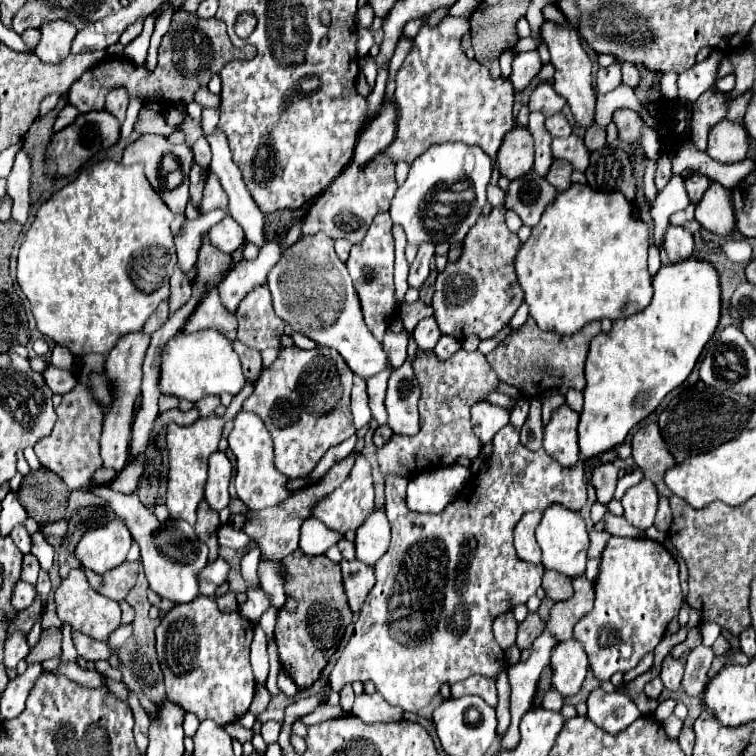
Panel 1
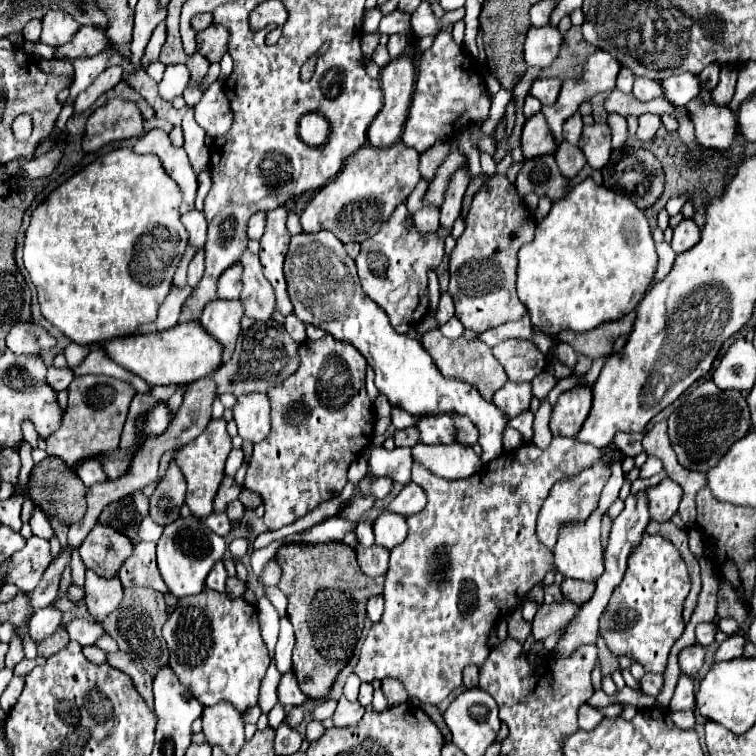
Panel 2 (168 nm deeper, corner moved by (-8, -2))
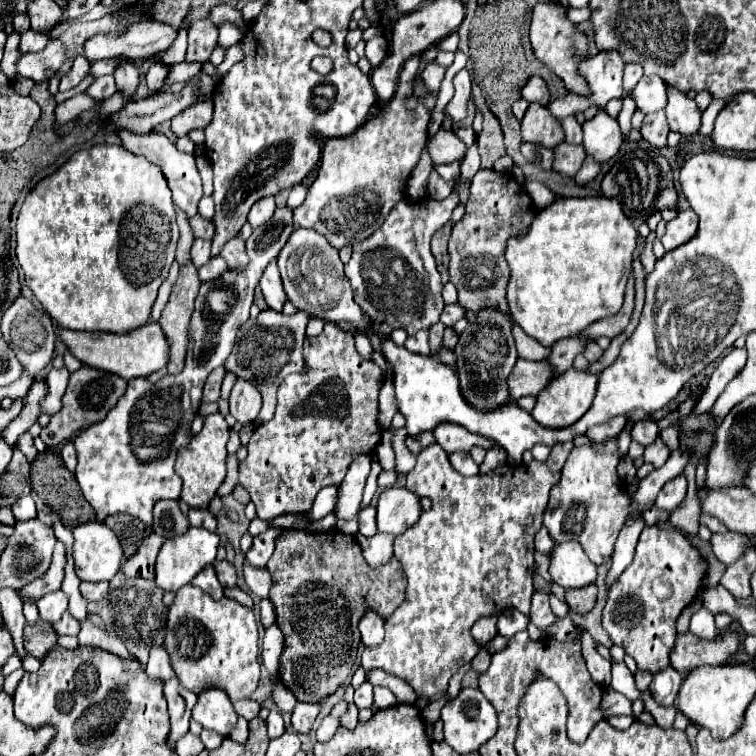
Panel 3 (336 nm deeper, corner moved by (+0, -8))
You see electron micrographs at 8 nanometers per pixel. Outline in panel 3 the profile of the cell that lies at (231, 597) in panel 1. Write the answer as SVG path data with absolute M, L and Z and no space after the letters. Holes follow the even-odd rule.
M222 560L222 562L214 562L214 568L216 568L218 580L224 588L234 588L236 586L236 570L234 570L232 564Z

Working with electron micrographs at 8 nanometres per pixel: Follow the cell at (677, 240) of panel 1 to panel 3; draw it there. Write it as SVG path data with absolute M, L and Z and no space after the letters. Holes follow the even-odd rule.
M692 210L678 212L678 216L666 224L666 234L662 236L662 244L666 252L686 244L694 236L696 228L698 228L698 218L694 216Z

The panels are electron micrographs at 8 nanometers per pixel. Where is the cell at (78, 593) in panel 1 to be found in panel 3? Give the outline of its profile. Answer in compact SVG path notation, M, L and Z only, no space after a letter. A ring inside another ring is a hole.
M82 582L80 584L80 592L82 596L88 600L88 602L98 602L102 600L106 594L108 594L108 582L102 582L102 584L90 584L90 582Z

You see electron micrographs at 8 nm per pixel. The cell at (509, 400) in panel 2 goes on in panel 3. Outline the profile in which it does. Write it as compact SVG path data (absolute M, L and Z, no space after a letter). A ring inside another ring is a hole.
M518 358L514 370L508 376L508 392L510 398L516 402L522 396L538 396L540 390L550 380L550 366L548 362L528 362Z

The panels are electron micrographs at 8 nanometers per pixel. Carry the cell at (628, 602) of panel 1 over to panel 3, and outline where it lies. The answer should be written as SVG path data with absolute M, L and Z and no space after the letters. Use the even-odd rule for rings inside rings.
M644 528L634 552L632 564L620 574L616 584L608 594L608 602L602 612L602 628L608 632L612 644L622 646L628 656L632 656L638 664L638 670L656 674L670 666L670 652L676 642L676 618L680 612L696 598L696 592L702 586L702 562L696 550L690 546L686 536L674 528Z

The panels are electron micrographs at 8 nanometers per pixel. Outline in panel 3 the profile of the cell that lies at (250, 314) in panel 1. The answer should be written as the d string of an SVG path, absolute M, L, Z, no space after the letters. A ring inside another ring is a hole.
M236 236L234 240L230 240L230 244L226 244L222 248L222 258L226 260L228 268L234 270L234 272L244 272L246 266L248 266L248 254L246 254L246 248L244 248L244 242L240 236Z

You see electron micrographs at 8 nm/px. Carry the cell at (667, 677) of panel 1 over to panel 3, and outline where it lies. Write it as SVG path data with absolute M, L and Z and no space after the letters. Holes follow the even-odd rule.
M686 632L678 636L670 660L672 660L672 668L678 670L682 676L686 676L688 672L700 666L730 662L730 656L738 648L740 648L740 642L734 632L722 632L722 640L718 636L714 642L698 640L690 632Z

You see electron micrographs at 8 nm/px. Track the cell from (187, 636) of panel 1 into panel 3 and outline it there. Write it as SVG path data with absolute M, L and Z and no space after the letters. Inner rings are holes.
M188 584L186 588L180 588L176 592L174 604L168 610L166 620L166 638L164 648L170 656L170 664L176 672L176 678L184 688L188 688L194 694L202 694L210 688L222 688L232 702L250 698L250 694L256 690L260 680L260 662L258 662L258 630L256 630L256 618L254 612L230 598L212 600L206 592L200 588Z

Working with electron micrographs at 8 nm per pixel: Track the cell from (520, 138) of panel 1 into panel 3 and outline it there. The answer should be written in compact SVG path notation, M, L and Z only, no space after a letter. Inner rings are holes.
M530 104L522 122L522 142L532 142L544 148L556 148L562 144L562 128L560 122L552 120L546 106Z

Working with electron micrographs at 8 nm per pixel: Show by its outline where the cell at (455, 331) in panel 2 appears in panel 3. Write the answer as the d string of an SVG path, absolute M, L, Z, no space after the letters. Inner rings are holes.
M450 304L450 306L444 306L442 314L440 314L440 322L446 326L446 328L454 328L454 324L464 318L464 312L462 308L458 308L458 304Z

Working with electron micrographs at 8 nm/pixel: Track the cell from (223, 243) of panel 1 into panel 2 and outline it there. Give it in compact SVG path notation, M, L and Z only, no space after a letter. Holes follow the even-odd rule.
M262 210L262 212L256 212L252 218L250 218L250 222L248 222L248 238L256 238L256 240L260 240L262 238L262 234L264 234L264 230L266 230L266 210Z

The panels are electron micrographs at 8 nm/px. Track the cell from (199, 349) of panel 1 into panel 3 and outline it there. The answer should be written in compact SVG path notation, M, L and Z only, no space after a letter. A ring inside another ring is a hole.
M146 324L142 328L136 328L134 332L114 334L114 336L110 336L110 332L60 330L60 338L80 362L86 362L92 368L100 368L100 370L118 374L124 380L146 378L146 376L166 368L168 360L170 360L170 344L158 324Z

